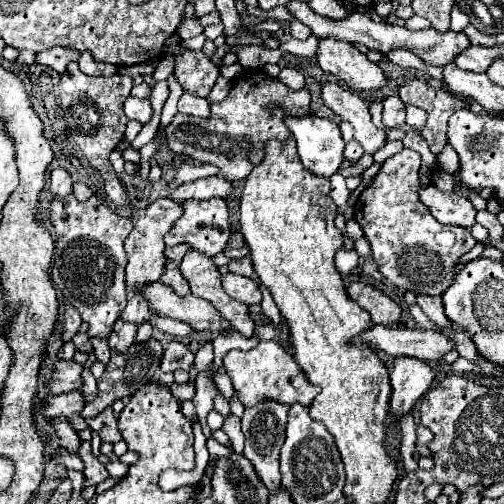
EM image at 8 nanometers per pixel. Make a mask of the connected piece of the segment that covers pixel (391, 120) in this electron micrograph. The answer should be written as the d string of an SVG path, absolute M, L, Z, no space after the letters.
M399 95L383 101L383 123L385 127L401 127L405 123L405 105L399 101Z

